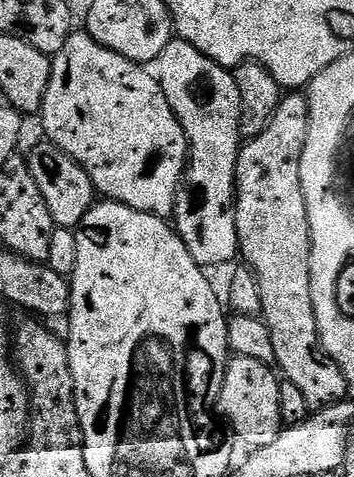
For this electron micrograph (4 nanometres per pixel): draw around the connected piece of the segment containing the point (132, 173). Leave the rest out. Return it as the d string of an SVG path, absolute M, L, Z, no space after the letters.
M78 29L64 41L64 49L53 56L50 80L42 102L40 120L51 144L75 159L88 173L95 192L112 203L123 203L149 215L170 217L182 185L188 148L186 134L180 125L168 97L164 97L157 78L145 66L133 63L112 49L104 49L85 30Z

